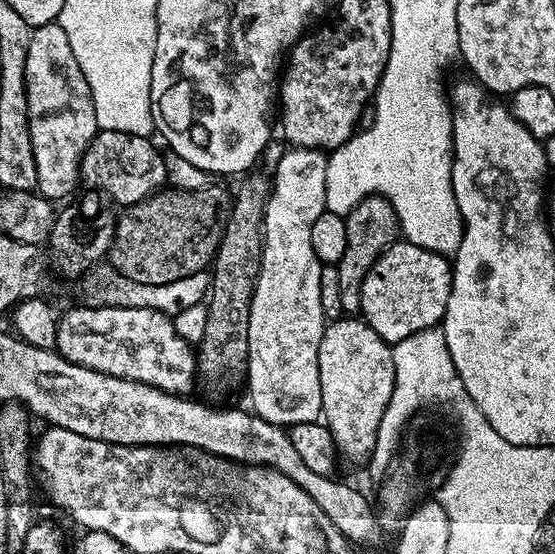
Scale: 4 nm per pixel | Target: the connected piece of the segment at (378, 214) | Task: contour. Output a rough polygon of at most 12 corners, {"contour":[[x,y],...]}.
{"contour":[[385,197],[364,198],[347,218],[339,254],[344,313],[360,313],[372,264],[401,236]]}

